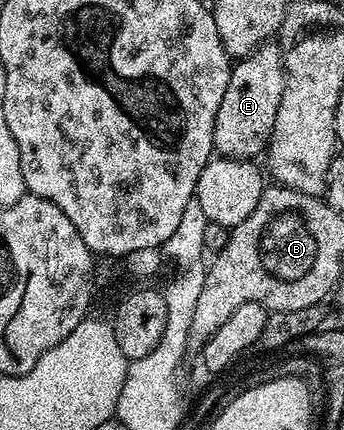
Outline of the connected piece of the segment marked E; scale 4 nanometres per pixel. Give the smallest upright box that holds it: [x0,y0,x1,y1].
[214,40,286,160]

